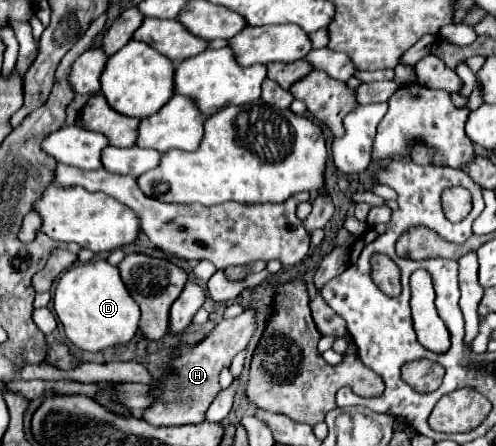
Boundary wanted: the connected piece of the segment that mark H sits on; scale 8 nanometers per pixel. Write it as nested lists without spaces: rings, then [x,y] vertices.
[[[244,311],[234,319],[222,319],[222,323],[218,323],[210,331],[210,335],[206,335],[196,345],[176,347],[174,357],[170,361],[172,375],[168,375],[166,381],[158,383],[154,393],[154,403],[146,407],[142,419],[154,427],[170,427],[168,423],[174,423],[174,425],[204,423],[206,411],[220,391],[218,377],[222,369],[230,367],[236,353],[240,353],[248,345],[252,331],[254,331],[254,313]]]

